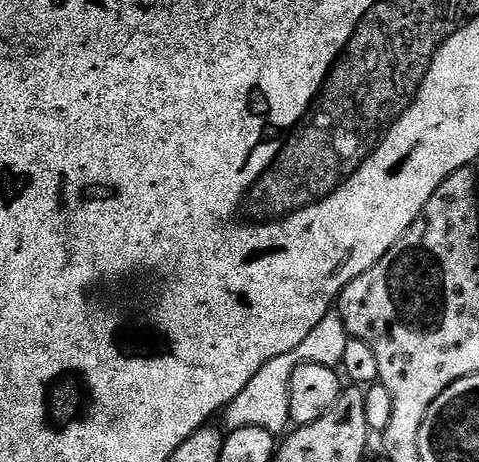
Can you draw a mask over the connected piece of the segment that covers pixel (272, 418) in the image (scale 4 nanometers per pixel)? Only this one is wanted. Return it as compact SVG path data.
M329 312L322 320L318 320L314 332L310 332L310 336L306 336L306 340L298 344L298 348L286 352L286 356L274 356L274 360L270 360L270 364L263 366L258 376L254 376L254 380L250 380L250 384L246 384L242 392L238 392L236 399L222 414L222 418L228 421L227 429L234 431L238 428L266 428L272 434L283 435L292 422L290 376L294 376L294 368L298 368L303 362L322 362L333 368L339 367L346 356L349 337L346 324L339 313Z

